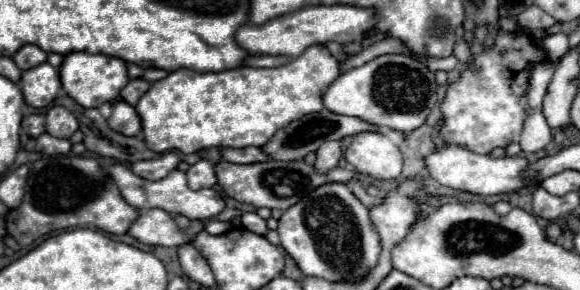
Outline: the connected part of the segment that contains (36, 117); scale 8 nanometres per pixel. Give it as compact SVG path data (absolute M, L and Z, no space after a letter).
M29 114L29 116L23 118L21 128L23 128L23 132L27 132L29 136L37 138L39 134L45 132L45 116L43 116L43 114Z

